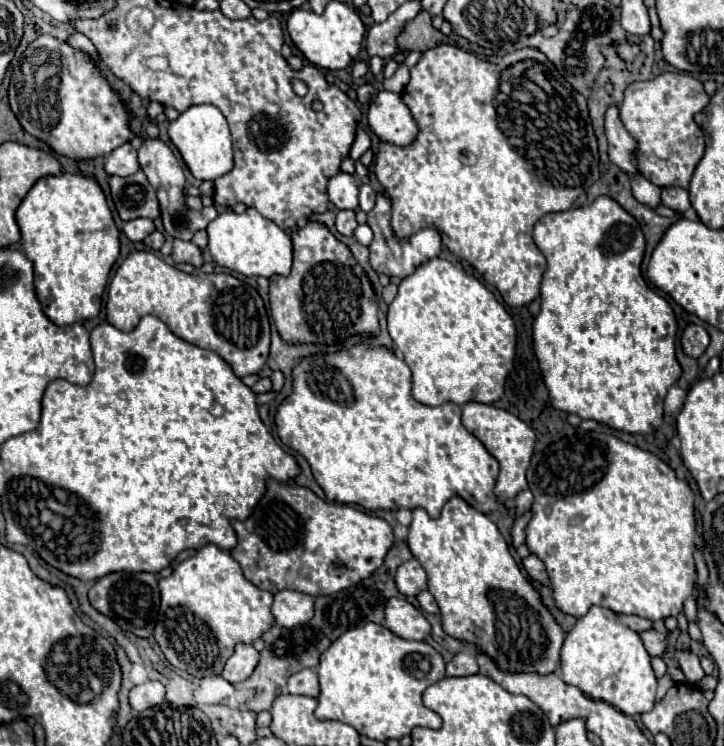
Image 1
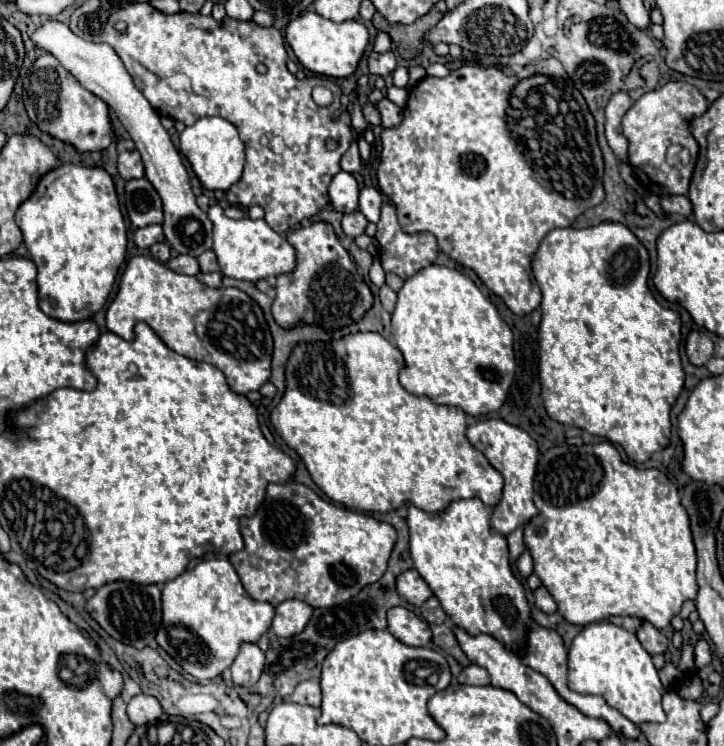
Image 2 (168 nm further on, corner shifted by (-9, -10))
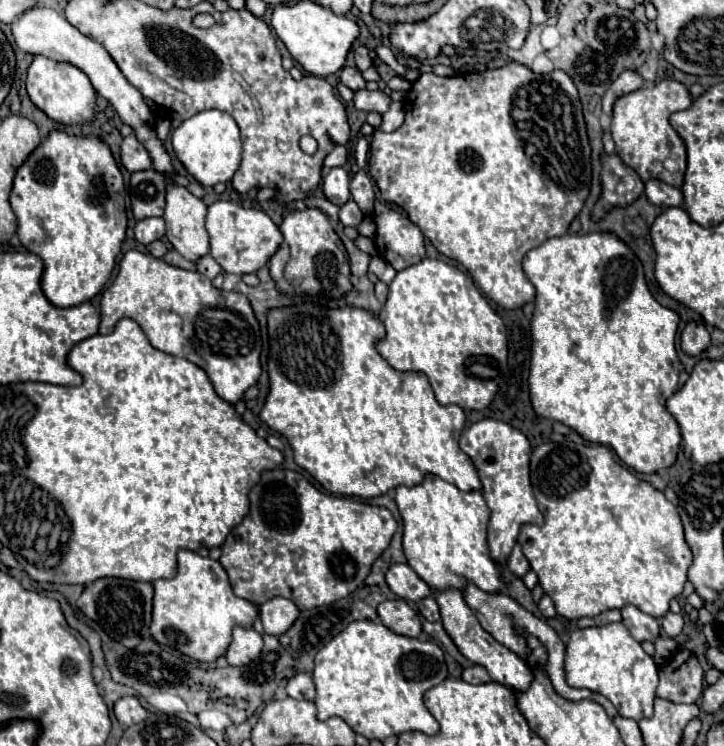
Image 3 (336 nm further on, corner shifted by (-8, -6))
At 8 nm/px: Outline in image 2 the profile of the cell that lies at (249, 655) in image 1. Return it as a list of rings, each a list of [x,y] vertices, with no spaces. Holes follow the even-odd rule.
[[[241,643],[239,653],[231,665],[231,675],[233,683],[241,687],[249,687],[257,683],[261,675],[261,667],[265,663],[265,655],[255,643]]]

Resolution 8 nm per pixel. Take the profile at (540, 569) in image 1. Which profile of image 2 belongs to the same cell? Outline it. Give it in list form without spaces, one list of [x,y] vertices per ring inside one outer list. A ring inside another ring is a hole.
[[[539,587],[533,595],[535,595],[535,605],[537,605],[543,613],[555,613],[555,611],[557,611],[555,599],[549,595],[549,591],[547,591],[545,587]]]

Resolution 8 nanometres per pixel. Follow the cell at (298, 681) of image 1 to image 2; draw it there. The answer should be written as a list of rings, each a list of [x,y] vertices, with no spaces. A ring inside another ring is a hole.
[[[301,681],[291,697],[295,703],[319,707],[321,705],[321,687],[317,681]]]

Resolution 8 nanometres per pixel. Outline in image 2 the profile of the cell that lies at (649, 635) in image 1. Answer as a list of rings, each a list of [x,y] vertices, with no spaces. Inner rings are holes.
[[[643,621],[635,635],[647,653],[653,655],[653,653],[665,653],[667,651],[667,643],[669,643],[667,637],[659,629],[655,629],[649,621]]]

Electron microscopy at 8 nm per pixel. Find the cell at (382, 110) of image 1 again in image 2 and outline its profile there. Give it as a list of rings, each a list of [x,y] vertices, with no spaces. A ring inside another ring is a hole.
[[[387,97],[385,99],[381,99],[379,103],[375,103],[375,109],[379,111],[379,115],[381,115],[381,123],[383,123],[383,127],[397,127],[397,123],[401,123],[401,109],[395,105],[395,103],[391,103]]]

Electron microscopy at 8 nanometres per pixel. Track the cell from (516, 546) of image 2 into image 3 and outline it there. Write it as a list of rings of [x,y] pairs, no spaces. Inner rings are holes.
[[[516,543],[514,545],[514,549],[512,549],[512,553],[508,555],[508,561],[506,561],[506,567],[514,573],[514,575],[518,575],[518,577],[522,577],[528,569],[530,569],[530,563],[526,561],[526,557],[522,555],[522,547]]]

